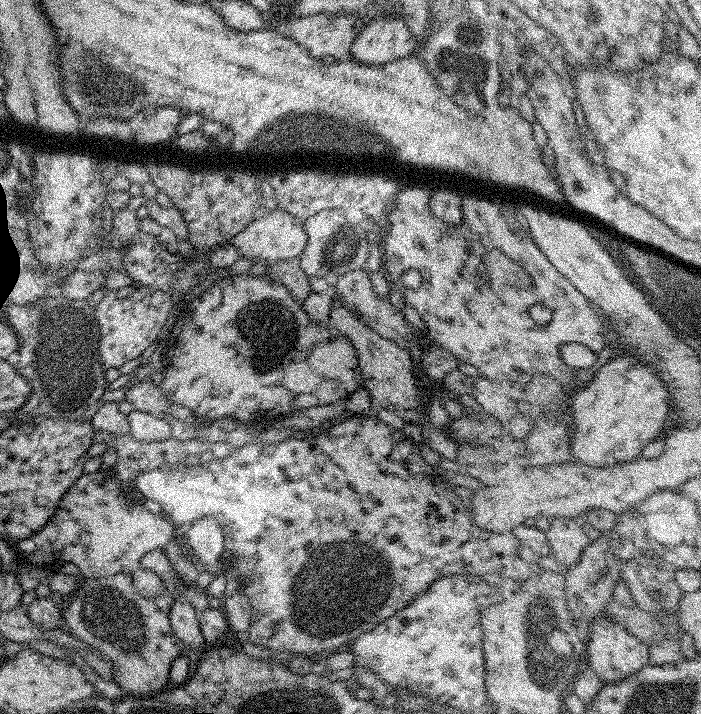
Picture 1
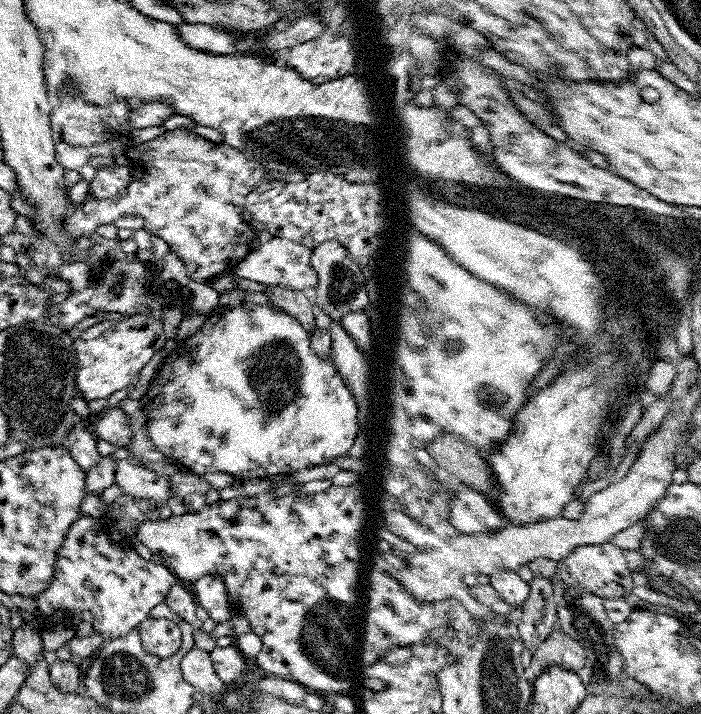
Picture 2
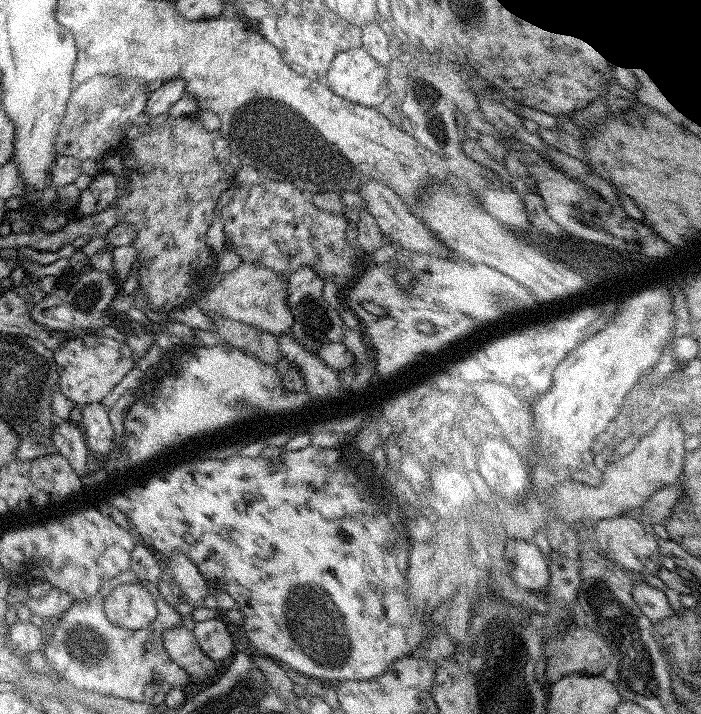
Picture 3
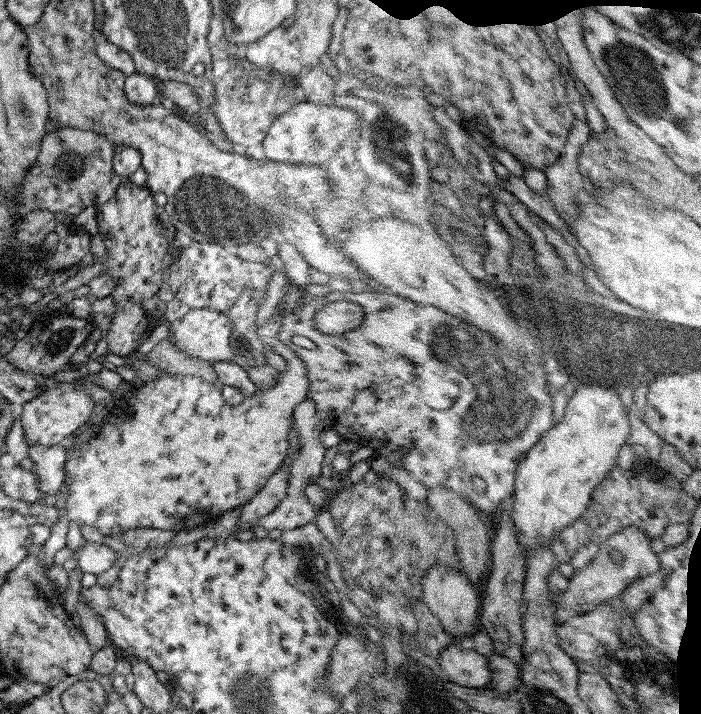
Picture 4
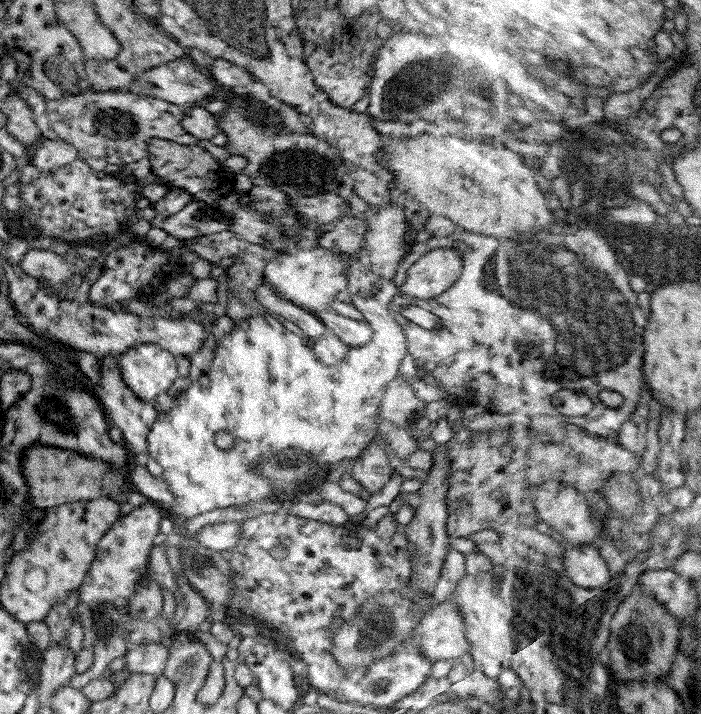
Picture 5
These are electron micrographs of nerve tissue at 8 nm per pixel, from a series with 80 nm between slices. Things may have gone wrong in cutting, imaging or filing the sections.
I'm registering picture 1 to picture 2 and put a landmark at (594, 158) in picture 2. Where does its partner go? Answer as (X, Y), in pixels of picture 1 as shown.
(622, 182)

